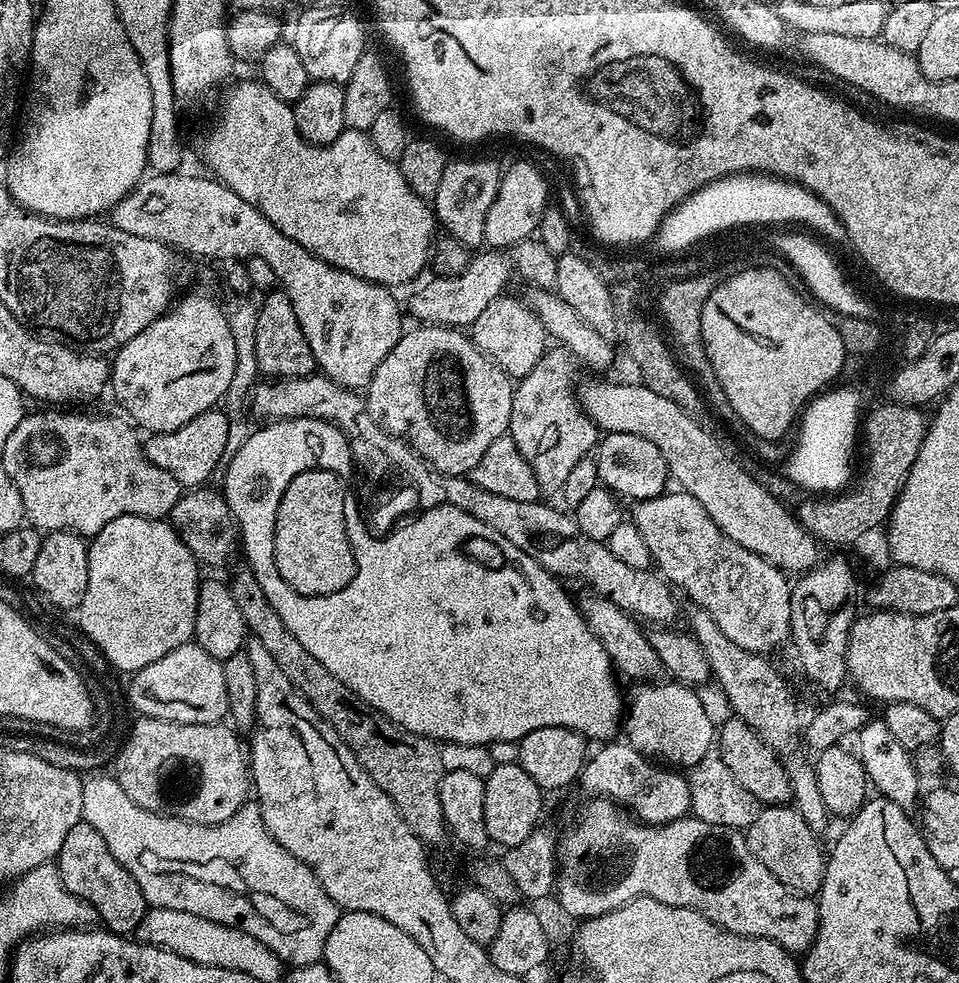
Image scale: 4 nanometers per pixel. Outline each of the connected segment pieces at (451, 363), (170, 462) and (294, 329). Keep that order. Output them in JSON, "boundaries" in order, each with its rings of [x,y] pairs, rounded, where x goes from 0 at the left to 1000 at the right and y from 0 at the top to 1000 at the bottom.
{"boundaries":[[[[430,332],[430,334],[420,339],[417,347],[411,352],[411,356],[407,356],[407,360],[403,360],[403,364],[398,364],[398,372],[394,372],[394,376],[390,376],[390,385],[384,391],[382,396],[382,415],[386,420],[387,426],[396,430],[395,434],[399,438],[405,439],[409,444],[416,444],[417,447],[423,449],[435,460],[444,471],[450,473],[452,477],[463,481],[464,484],[488,484],[494,478],[494,474],[498,474],[503,462],[507,462],[507,458],[515,450],[515,446],[527,443],[532,429],[532,413],[534,412],[534,397],[536,394],[535,384],[529,383],[519,371],[516,370],[510,362],[505,361],[498,356],[498,352],[492,346],[491,341],[485,340],[478,334],[461,334],[458,332]]],[[[223,414],[206,421],[206,425],[198,425],[198,429],[194,429],[194,433],[186,433],[186,437],[155,443],[148,452],[151,466],[161,474],[173,478],[173,482],[181,482],[193,497],[216,493],[217,487],[224,482],[225,475],[227,480],[239,459],[238,423],[229,418],[228,414]]],[[[285,295],[274,302],[271,314],[267,317],[267,331],[263,334],[263,358],[267,361],[267,370],[271,373],[272,384],[284,387],[301,387],[324,383],[331,377],[330,365],[311,332],[307,311],[295,295]]]]}

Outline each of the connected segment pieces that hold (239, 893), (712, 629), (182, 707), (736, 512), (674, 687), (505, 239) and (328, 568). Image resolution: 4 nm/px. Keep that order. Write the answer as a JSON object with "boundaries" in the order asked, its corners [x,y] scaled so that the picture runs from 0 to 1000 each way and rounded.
{"boundaries":[[[[96,788],[100,789],[91,790],[86,800],[87,837],[98,840],[98,844],[102,844],[102,848],[106,848],[111,861],[115,861],[115,869],[119,869],[119,873],[123,873],[123,877],[127,877],[127,881],[137,889],[140,897],[148,905],[155,922],[176,924],[177,926],[194,926],[194,930],[206,930],[206,934],[219,934],[219,938],[231,938],[241,944],[250,944],[257,950],[269,954],[269,958],[273,958],[273,962],[286,966],[286,970],[290,970],[290,975],[300,983],[333,981],[337,978],[340,954],[344,954],[344,946],[348,946],[352,934],[357,931],[356,925],[351,924],[349,918],[344,914],[344,909],[340,909],[340,905],[336,905],[336,901],[332,897],[332,893],[327,893],[323,881],[311,877],[311,873],[307,873],[307,869],[302,869],[294,861],[290,861],[290,857],[286,857],[286,852],[279,847],[271,831],[270,818],[266,816],[253,818],[243,830],[236,832],[236,836],[230,838],[200,838],[196,834],[188,834],[185,830],[168,830],[166,826],[157,826],[144,820],[138,815],[136,808],[131,808],[131,804],[127,804],[120,788]]],[[[723,617],[717,627],[716,642],[732,657],[736,665],[736,673],[740,673],[746,695],[751,695],[759,716],[764,720],[766,727],[783,739],[799,756],[809,764],[809,771],[820,783],[826,801],[825,817],[830,826],[840,832],[840,840],[851,851],[858,851],[858,846],[863,842],[865,832],[864,822],[858,815],[857,805],[848,778],[837,769],[836,762],[836,732],[830,729],[830,712],[818,693],[818,688],[801,672],[800,666],[774,661],[770,653],[761,653],[753,641],[749,641],[749,633],[740,629],[735,619]]],[[[197,653],[177,661],[177,665],[169,665],[165,673],[156,673],[156,678],[148,678],[137,685],[133,696],[133,712],[138,720],[146,728],[155,728],[166,732],[176,732],[187,737],[228,737],[238,728],[236,714],[236,689],[231,687],[231,674],[224,671],[211,657]]],[[[617,385],[611,391],[606,390],[603,395],[603,406],[609,414],[609,420],[617,426],[627,440],[633,442],[665,442],[665,446],[674,446],[674,450],[682,450],[686,458],[690,458],[690,466],[694,466],[698,485],[705,488],[712,499],[717,501],[728,511],[732,511],[732,519],[745,527],[745,535],[753,539],[757,547],[770,551],[778,560],[790,564],[795,569],[802,570],[808,578],[819,584],[833,584],[848,578],[853,573],[851,556],[853,550],[850,545],[842,541],[832,531],[821,533],[818,528],[824,525],[819,514],[801,501],[800,496],[790,493],[778,478],[773,469],[762,464],[741,443],[739,436],[734,435],[724,427],[714,417],[704,409],[682,401],[668,389],[662,391],[633,391],[630,385]]],[[[672,694],[659,708],[659,713],[654,713],[653,727],[649,732],[649,745],[652,745],[653,755],[661,759],[669,768],[687,775],[692,779],[700,779],[705,783],[716,783],[726,778],[732,770],[739,768],[745,757],[745,737],[738,729],[738,724],[734,721],[734,716],[730,713],[729,703],[723,702],[716,696],[708,694]]],[[[542,163],[525,172],[515,205],[507,214],[507,234],[505,248],[513,254],[530,254],[534,249],[552,243],[562,233],[568,212],[572,211],[571,187],[568,176],[557,166]]],[[[324,476],[303,487],[287,523],[286,568],[298,592],[317,607],[343,606],[359,599],[367,584],[367,566],[361,546],[360,487],[346,479]]]]}

